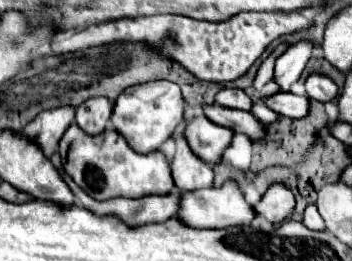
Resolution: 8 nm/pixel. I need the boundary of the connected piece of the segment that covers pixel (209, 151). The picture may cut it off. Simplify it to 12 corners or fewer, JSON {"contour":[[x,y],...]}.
{"contour":[[194,117],[184,127],[194,155],[218,163],[230,145],[232,131],[206,117]]}

